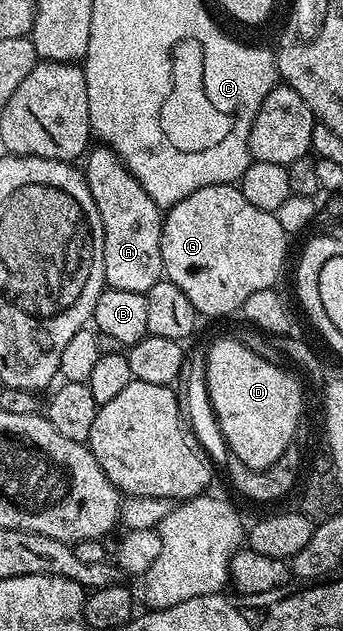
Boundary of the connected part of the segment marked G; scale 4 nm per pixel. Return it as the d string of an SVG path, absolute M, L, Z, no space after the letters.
M236 185L199 188L199 192L191 192L191 196L164 211L161 224L163 274L187 295L191 304L195 304L198 315L205 317L206 314L209 318L236 315L251 292L263 292L280 283L281 273L287 266L285 253L289 250L289 242L276 213L255 208Z

